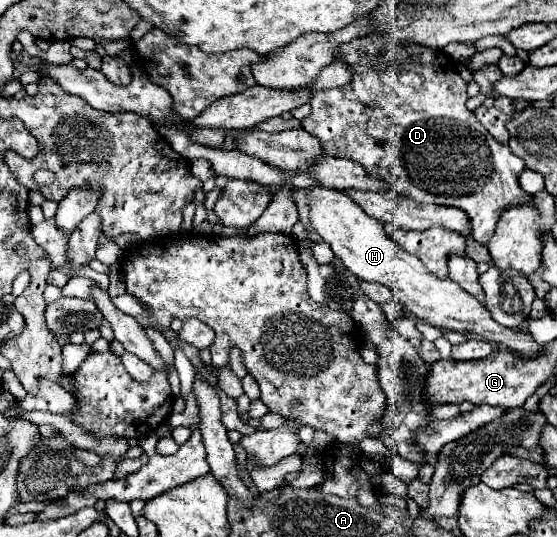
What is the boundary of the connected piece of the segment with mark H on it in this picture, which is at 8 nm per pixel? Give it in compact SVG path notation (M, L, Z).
M311 185L307 191L307 205L309 205L309 219L315 233L331 245L335 257L359 279L363 281L377 281L391 289L391 293L403 303L407 311L425 319L431 325L453 329L453 331L469 331L477 333L479 337L497 343L499 347L513 349L523 357L533 357L541 351L541 345L533 341L531 335L525 335L517 329L505 329L497 325L489 311L469 293L465 293L457 283L451 279L439 279L421 265L417 257L407 253L405 249L397 247L395 241L385 233L383 223L369 217L353 199L339 189Z

